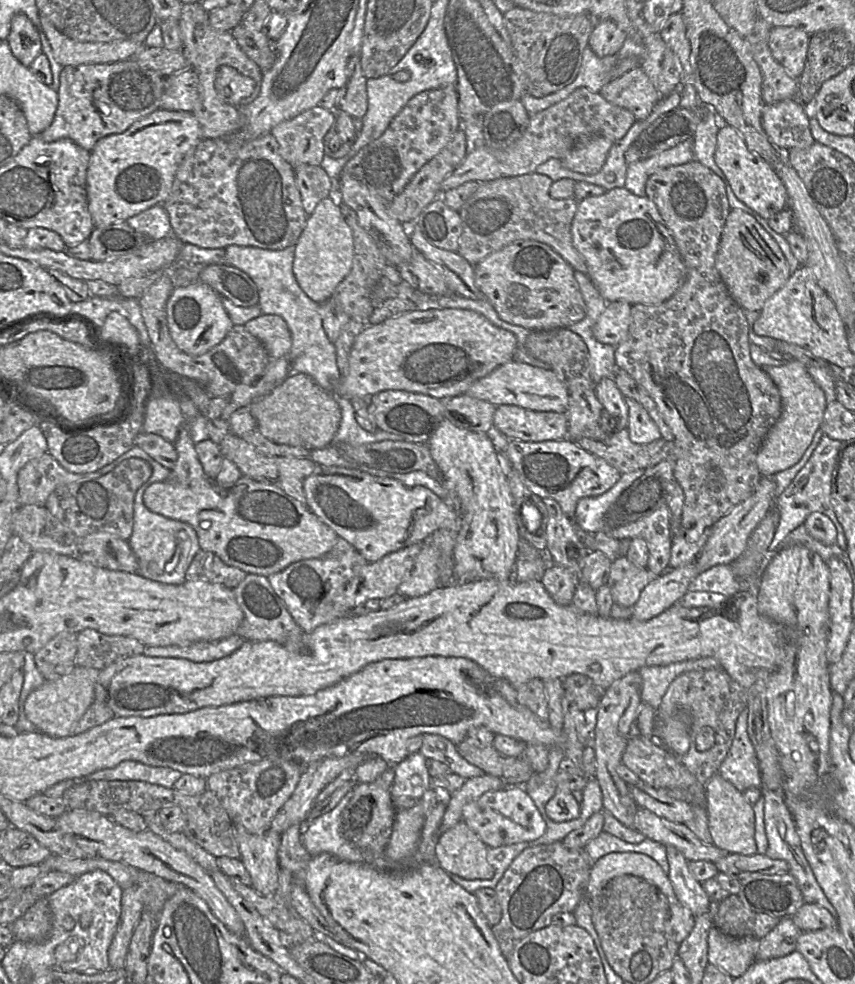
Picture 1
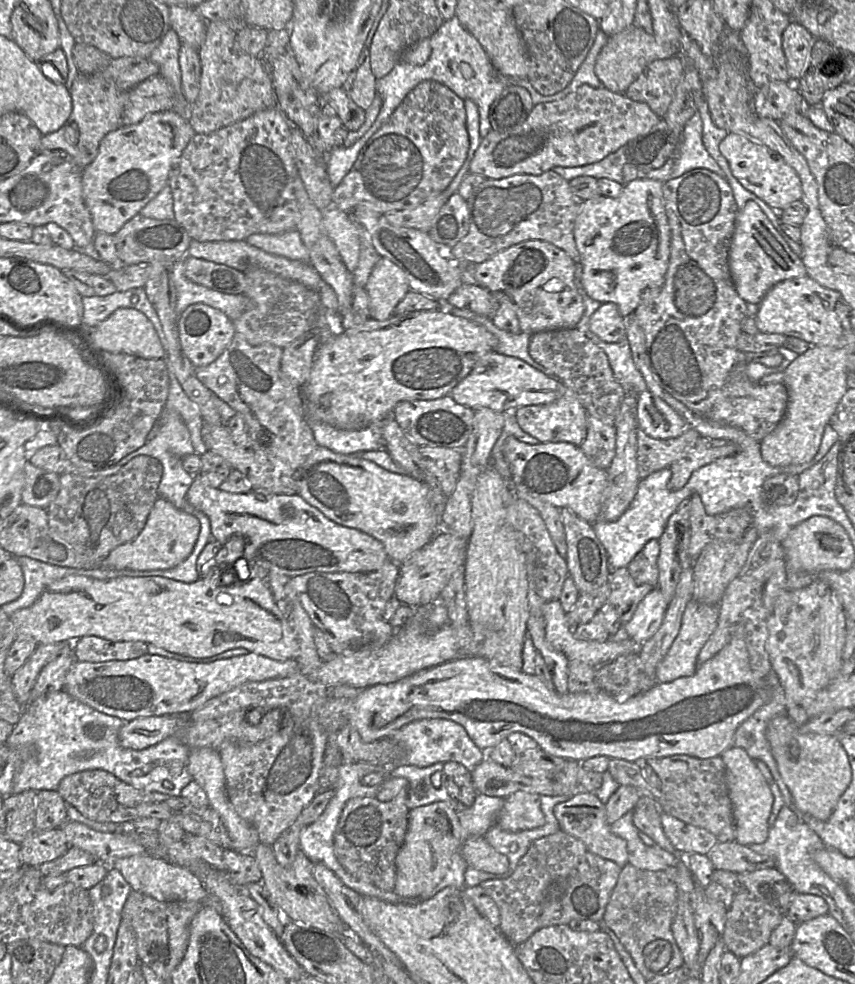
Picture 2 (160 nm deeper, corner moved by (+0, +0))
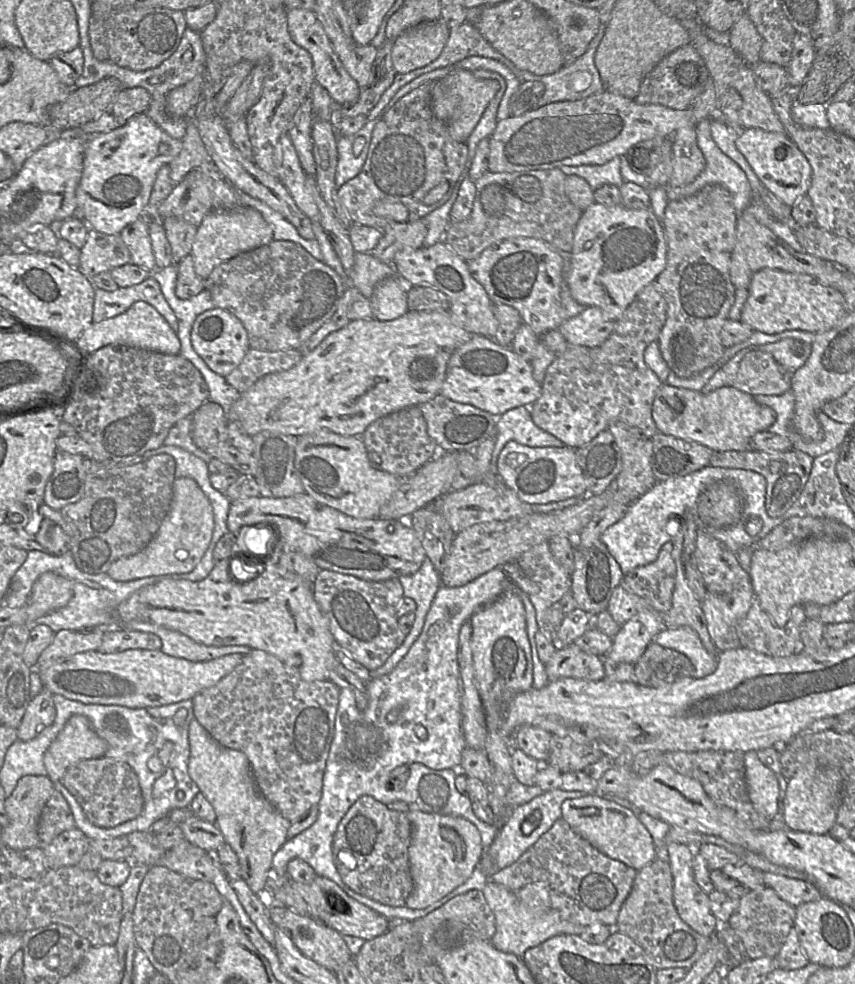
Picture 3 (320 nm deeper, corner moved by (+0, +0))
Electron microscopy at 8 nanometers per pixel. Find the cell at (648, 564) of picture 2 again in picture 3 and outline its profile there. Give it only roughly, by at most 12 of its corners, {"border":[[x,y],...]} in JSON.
{"border":[[671,542],[621,582],[661,615],[675,587]]}

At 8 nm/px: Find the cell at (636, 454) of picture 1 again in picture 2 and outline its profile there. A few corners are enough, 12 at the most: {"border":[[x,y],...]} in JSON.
{"border":[[638,428],[640,479],[669,468],[701,437],[655,439]]}

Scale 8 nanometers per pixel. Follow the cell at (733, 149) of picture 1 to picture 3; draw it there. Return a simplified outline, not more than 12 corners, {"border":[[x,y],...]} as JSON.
{"border":[[739,133],[735,145],[763,187],[792,207],[811,166],[787,134]]}

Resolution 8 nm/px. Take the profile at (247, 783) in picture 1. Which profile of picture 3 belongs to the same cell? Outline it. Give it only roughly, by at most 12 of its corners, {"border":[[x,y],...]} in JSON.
{"border":[[252,649],[191,700],[294,822],[321,799],[339,692]]}

